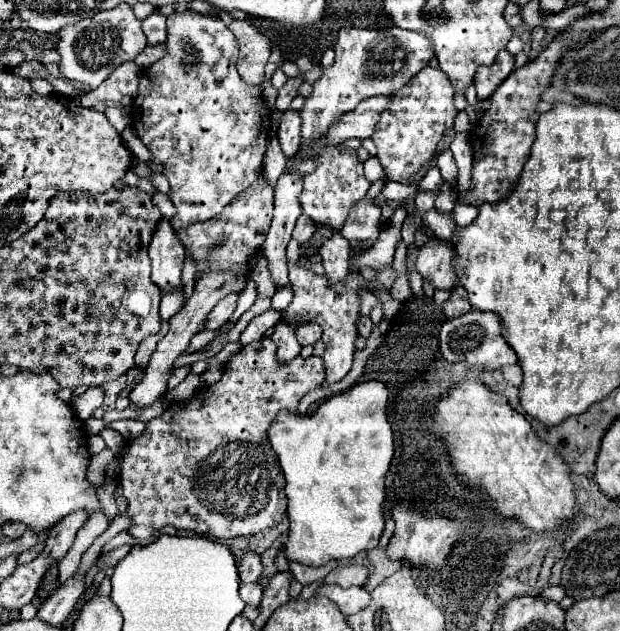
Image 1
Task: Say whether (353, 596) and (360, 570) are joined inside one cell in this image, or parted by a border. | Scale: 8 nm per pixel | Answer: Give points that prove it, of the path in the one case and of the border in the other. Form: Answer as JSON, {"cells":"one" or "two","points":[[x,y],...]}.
{"cells":"two","points":[[325,584],[336,584],[340,585],[340,587],[343,588],[353,586],[364,586]]}

